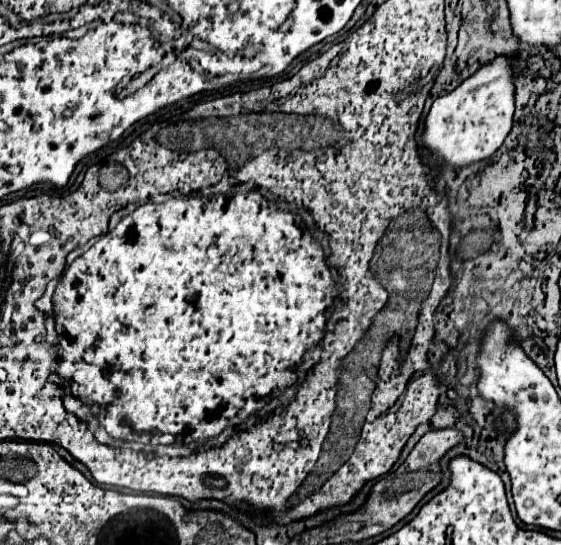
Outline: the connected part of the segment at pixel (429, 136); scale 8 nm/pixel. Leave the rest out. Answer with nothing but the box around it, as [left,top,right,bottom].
[423,56,515,166]

